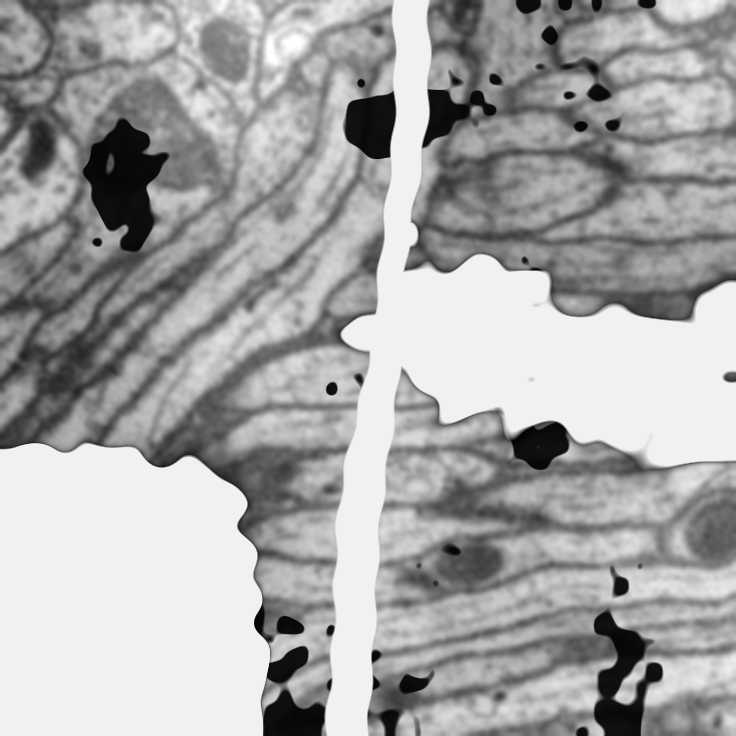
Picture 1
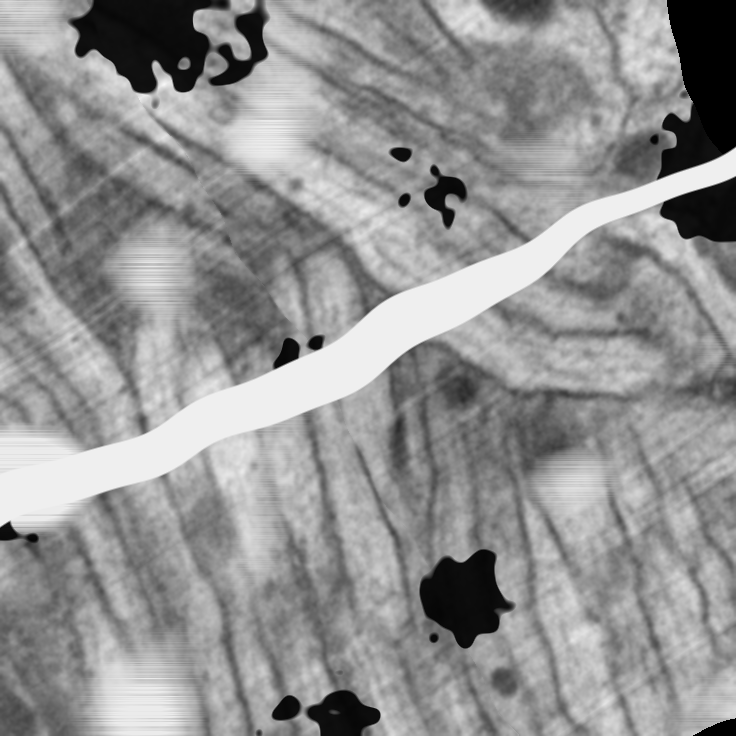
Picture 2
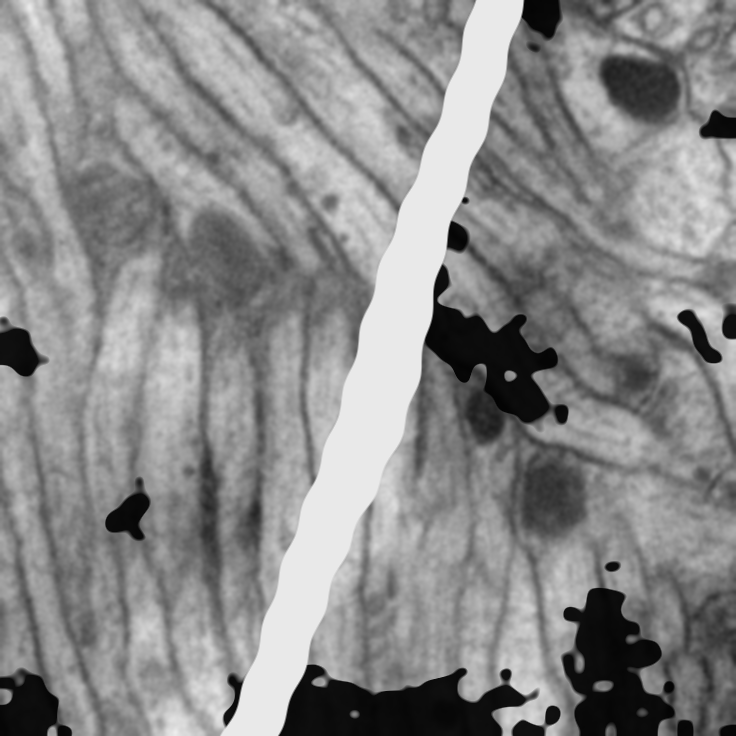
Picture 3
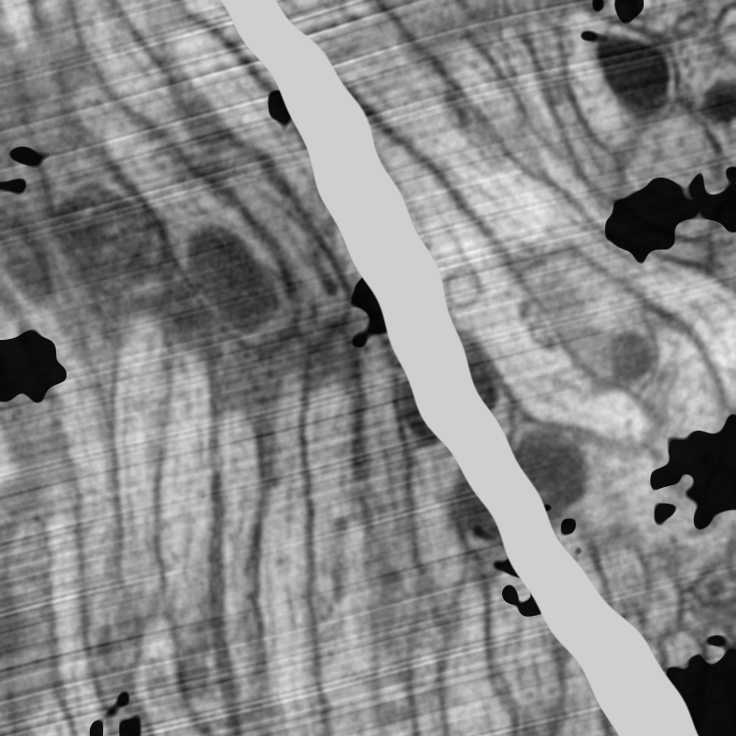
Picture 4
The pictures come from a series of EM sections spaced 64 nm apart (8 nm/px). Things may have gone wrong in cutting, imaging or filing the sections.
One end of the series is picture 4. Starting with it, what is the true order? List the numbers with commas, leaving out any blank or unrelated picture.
4, 3, 2, 1

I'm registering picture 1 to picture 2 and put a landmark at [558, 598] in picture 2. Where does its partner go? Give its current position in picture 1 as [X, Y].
[652, 220]

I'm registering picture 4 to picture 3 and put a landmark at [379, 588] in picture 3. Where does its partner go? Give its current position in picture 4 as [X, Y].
[325, 593]

